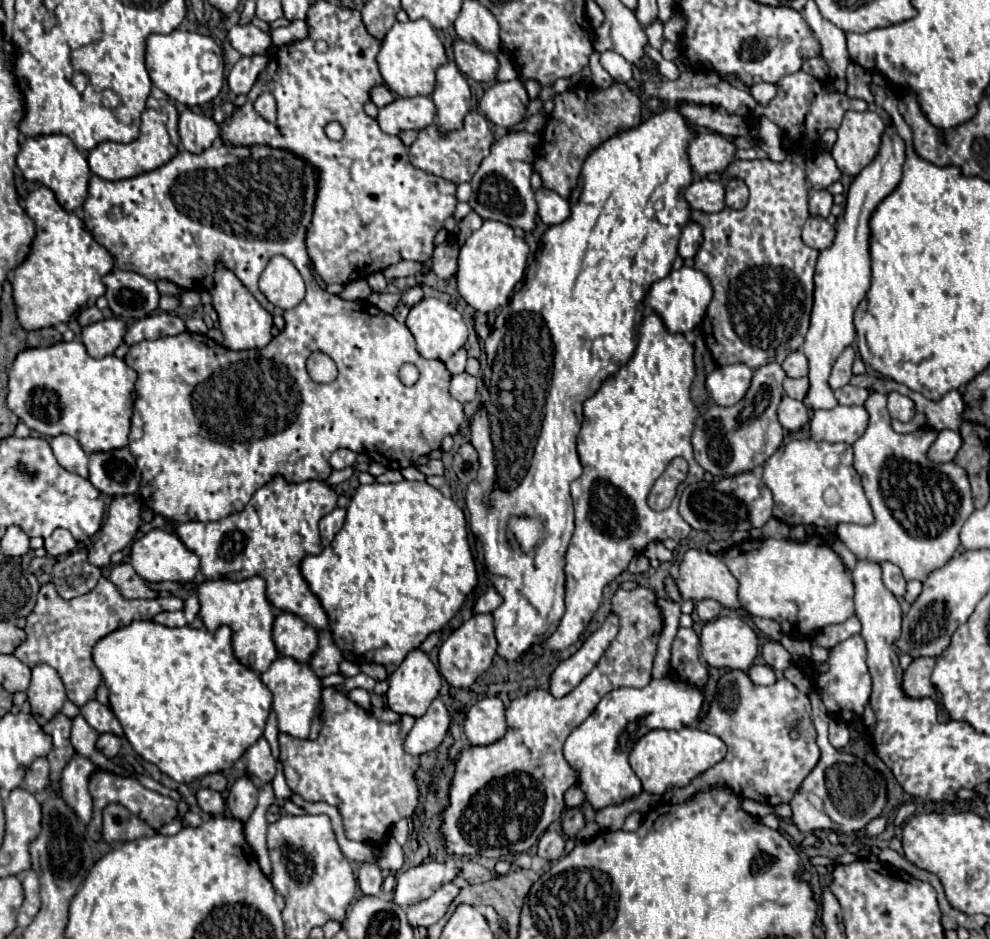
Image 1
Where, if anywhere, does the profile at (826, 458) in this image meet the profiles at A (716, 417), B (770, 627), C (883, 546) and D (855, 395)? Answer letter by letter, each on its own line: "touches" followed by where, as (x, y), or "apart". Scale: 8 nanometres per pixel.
A: touches (771, 454)
B: apart
C: touches (864, 492)
D: apart

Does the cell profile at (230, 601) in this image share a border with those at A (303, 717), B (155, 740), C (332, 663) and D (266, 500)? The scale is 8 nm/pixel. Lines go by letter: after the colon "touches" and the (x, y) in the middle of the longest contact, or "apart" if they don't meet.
A: touches (269, 664)
B: touches (232, 647)
C: apart
D: touches (247, 578)

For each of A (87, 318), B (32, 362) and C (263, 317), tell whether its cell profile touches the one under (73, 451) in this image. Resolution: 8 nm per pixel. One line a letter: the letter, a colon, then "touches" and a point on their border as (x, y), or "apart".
A: apart
B: touches (75, 439)
C: apart

